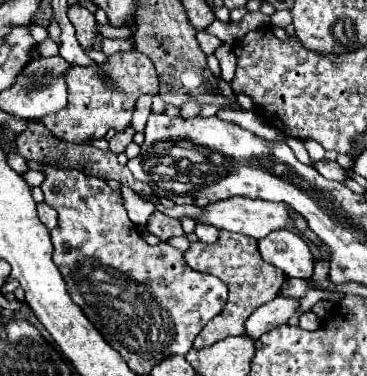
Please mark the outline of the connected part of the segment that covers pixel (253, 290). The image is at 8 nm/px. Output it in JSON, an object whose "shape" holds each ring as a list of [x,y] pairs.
{"shape":[[[221,232],[219,240],[215,244],[203,244],[195,242],[185,252],[187,264],[197,272],[207,272],[217,278],[221,278],[229,288],[229,302],[225,308],[201,330],[201,334],[195,338],[195,348],[201,350],[205,346],[211,346],[227,336],[241,336],[245,320],[263,304],[273,300],[285,282],[285,276],[279,268],[267,264],[261,260],[261,254],[257,250],[257,240],[251,240],[251,236],[233,234],[233,232]]]}

